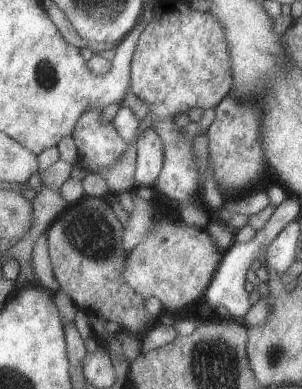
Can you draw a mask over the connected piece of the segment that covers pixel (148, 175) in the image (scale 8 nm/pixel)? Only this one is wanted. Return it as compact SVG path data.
M146 128L137 137L136 185L152 187L163 167L164 144L154 128Z

